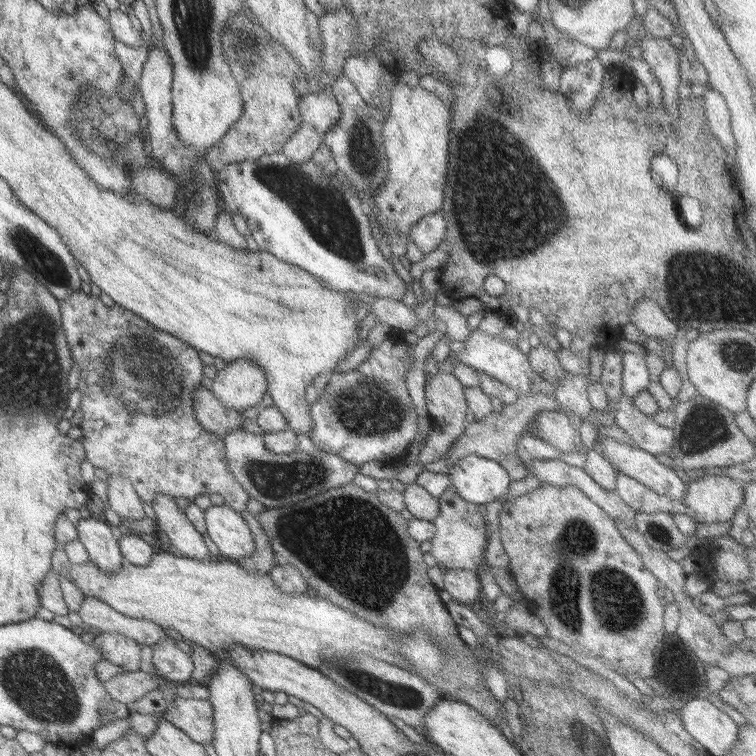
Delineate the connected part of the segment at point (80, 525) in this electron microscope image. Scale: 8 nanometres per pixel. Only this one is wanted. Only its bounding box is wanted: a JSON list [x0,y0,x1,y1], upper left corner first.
[74,516,126,574]

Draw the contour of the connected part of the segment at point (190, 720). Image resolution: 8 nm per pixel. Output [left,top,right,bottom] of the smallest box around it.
[162,696,213,744]

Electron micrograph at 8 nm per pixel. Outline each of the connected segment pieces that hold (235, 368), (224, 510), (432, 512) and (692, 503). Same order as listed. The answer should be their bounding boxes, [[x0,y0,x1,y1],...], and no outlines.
[[211,359,267,410],[203,505,254,562],[401,482,439,522],[683,474,743,525]]

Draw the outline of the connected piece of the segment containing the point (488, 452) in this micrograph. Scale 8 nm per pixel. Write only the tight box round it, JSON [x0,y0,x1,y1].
[443,393,559,480]

